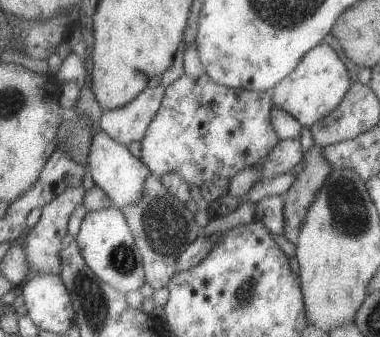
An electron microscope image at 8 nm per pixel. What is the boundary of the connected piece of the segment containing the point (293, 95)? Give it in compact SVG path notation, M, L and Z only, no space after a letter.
M323 42L314 46L299 64L276 87L271 90L273 106L288 112L299 120L302 126L311 126L320 118L331 114L343 100L345 93L353 84L349 72L331 45Z

